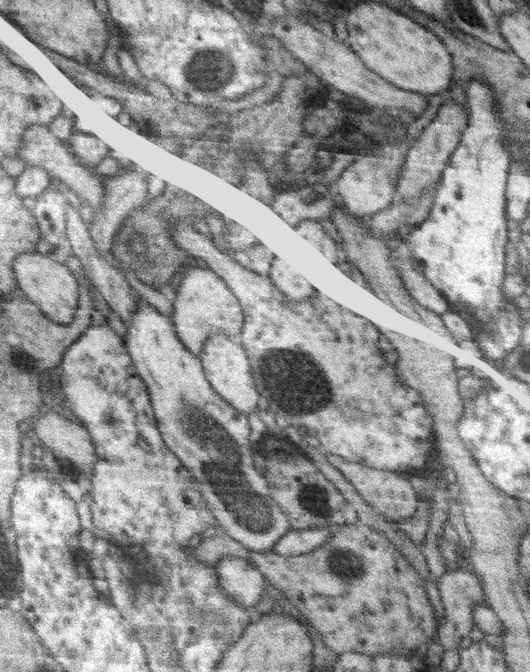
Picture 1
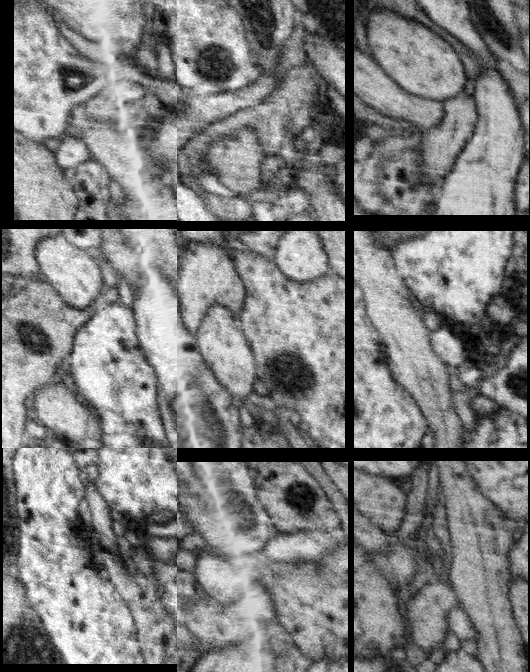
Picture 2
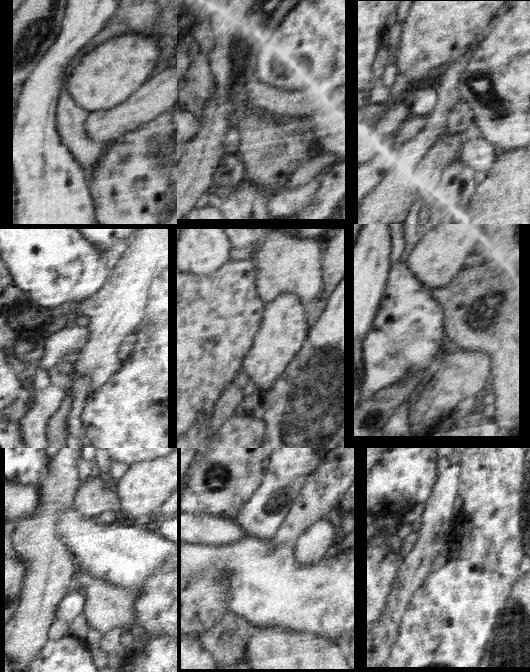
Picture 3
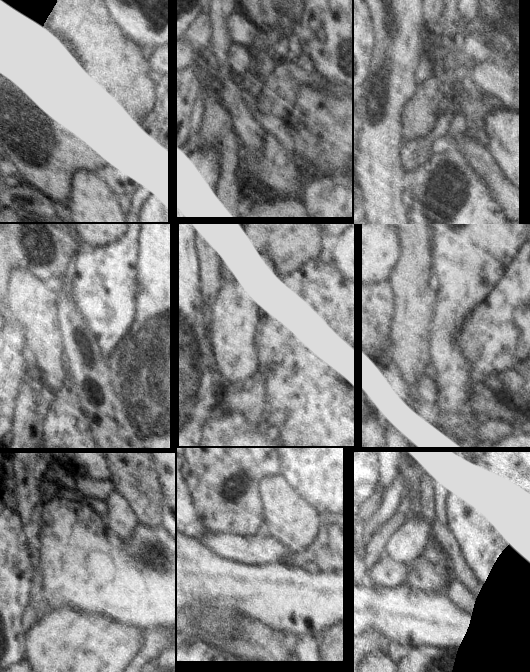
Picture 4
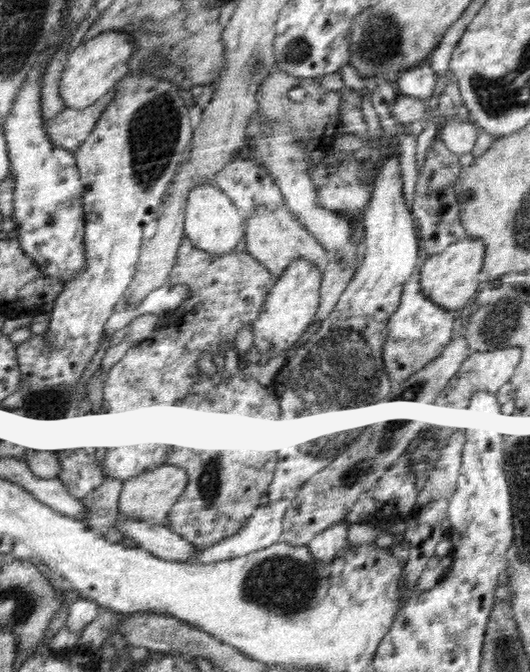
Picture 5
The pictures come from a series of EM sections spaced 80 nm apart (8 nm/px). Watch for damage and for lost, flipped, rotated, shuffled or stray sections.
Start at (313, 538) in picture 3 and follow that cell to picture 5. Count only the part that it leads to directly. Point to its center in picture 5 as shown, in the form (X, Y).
(324, 546)

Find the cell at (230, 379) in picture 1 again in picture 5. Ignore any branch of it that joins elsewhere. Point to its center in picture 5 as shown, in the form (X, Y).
(294, 297)

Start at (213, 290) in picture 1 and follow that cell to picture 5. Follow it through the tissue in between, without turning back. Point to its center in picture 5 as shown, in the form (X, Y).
(273, 239)

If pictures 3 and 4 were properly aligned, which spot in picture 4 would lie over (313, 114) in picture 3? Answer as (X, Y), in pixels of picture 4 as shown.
(304, 95)

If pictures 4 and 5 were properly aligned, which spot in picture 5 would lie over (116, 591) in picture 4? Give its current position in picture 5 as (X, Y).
(297, 632)

